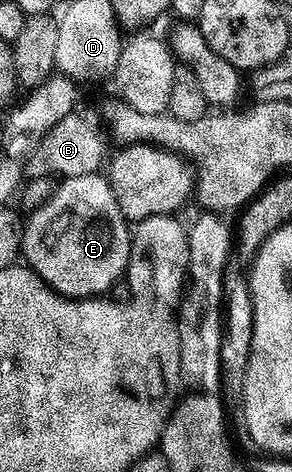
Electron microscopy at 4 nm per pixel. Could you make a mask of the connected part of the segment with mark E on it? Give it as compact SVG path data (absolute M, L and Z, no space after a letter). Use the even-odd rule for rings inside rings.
M92 172L91 174L83 174L75 178L64 178L54 187L51 198L43 206L39 206L34 212L28 213L27 219L23 224L21 234L21 256L24 263L33 269L35 274L39 274L39 278L43 278L43 282L47 282L47 286L51 286L61 296L69 296L72 300L88 300L90 298L101 298L106 295L105 292L112 286L116 280L120 281L125 275L125 267L129 265L129 241L131 239L131 228L127 223L125 216L119 210L119 204L115 202L115 196L109 186L108 179L104 175Z

